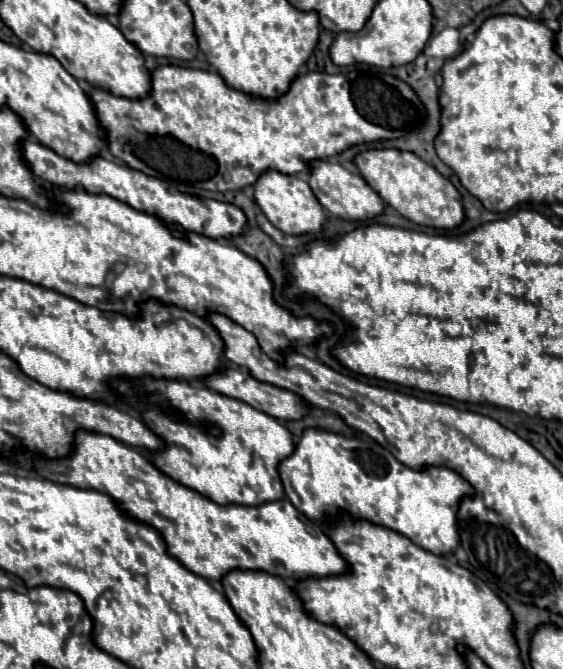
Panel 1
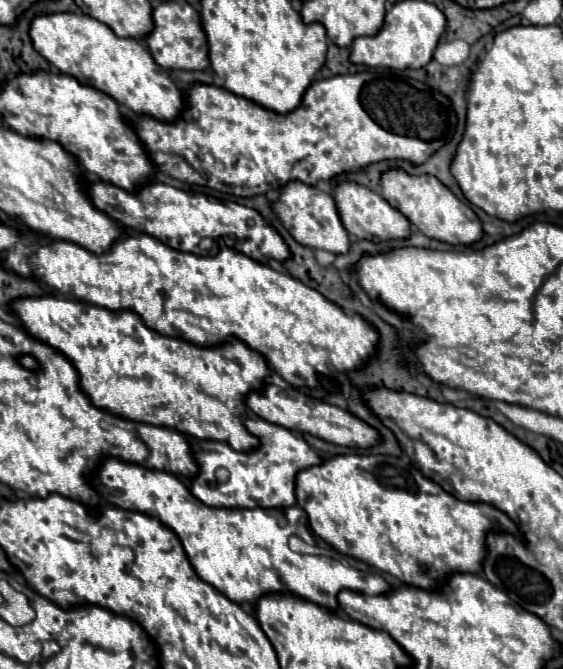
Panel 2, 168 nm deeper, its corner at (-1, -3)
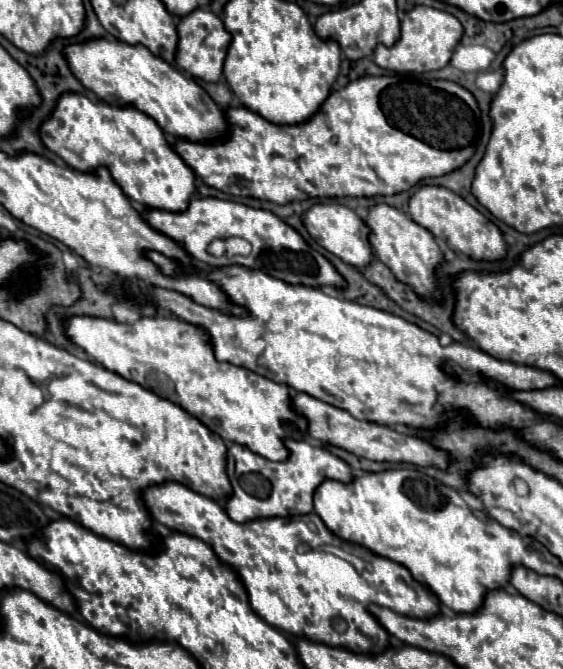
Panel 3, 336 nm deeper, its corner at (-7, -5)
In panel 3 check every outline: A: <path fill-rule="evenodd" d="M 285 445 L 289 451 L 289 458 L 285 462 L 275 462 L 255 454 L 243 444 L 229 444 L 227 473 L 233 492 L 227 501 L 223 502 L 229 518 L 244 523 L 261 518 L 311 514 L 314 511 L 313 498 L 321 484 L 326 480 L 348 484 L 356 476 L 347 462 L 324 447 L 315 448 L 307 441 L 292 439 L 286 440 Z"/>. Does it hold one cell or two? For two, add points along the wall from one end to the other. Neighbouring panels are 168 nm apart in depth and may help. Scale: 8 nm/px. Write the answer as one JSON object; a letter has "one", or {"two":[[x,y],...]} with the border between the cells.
{"A":"one"}

